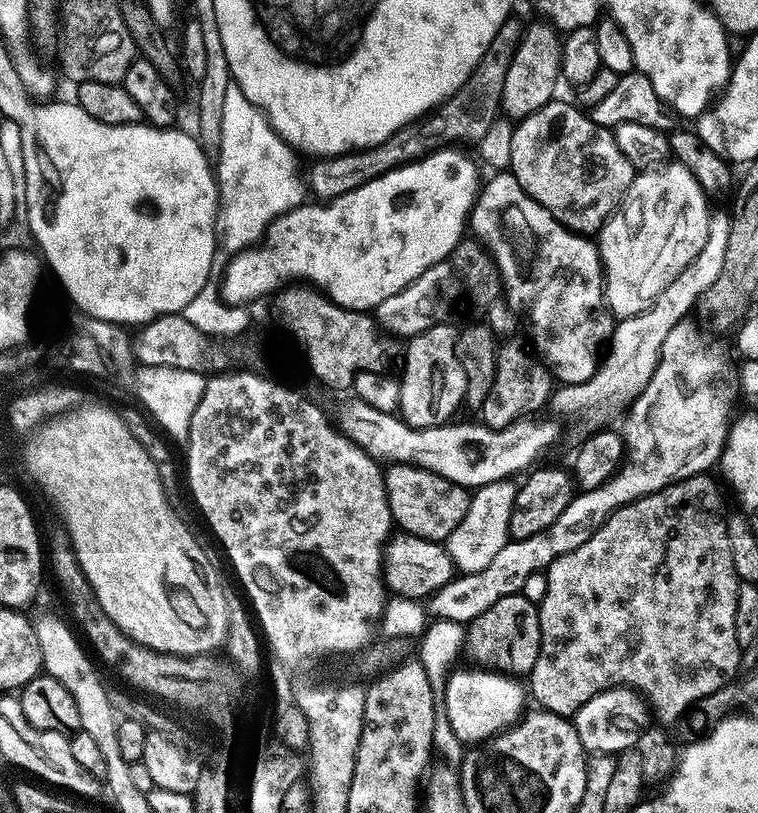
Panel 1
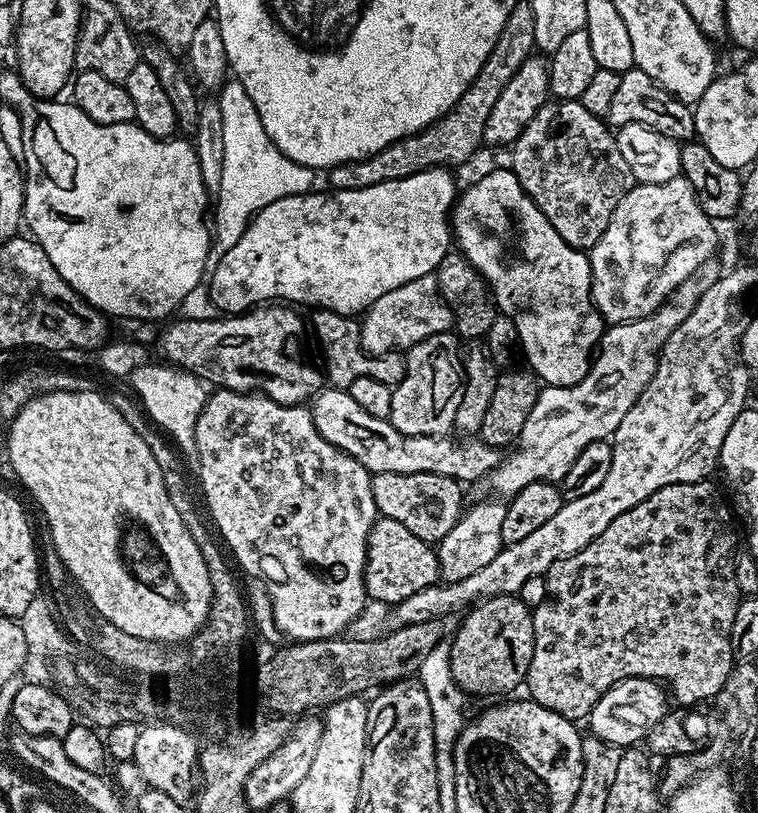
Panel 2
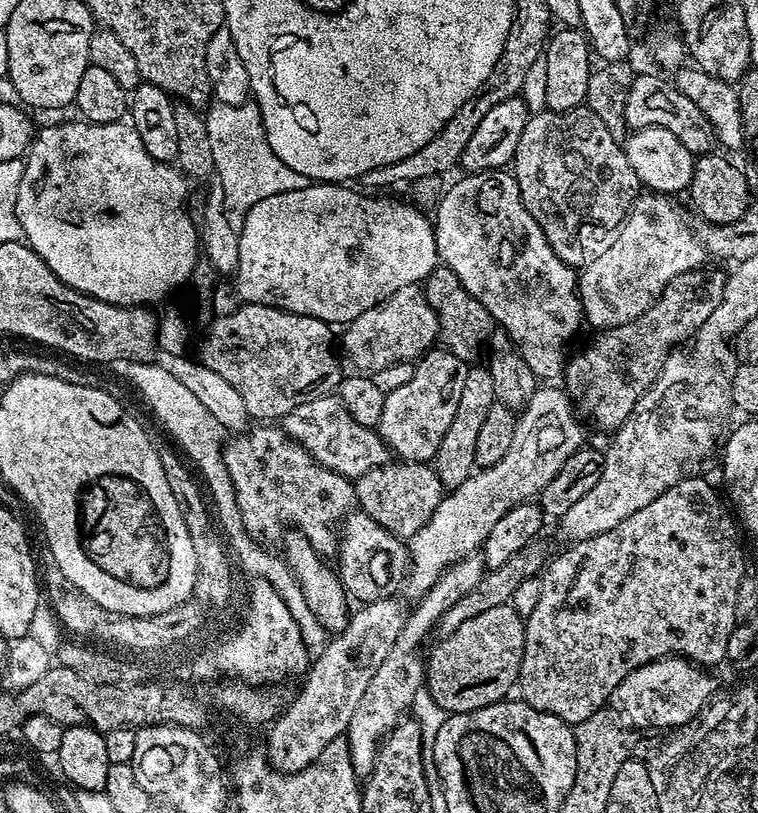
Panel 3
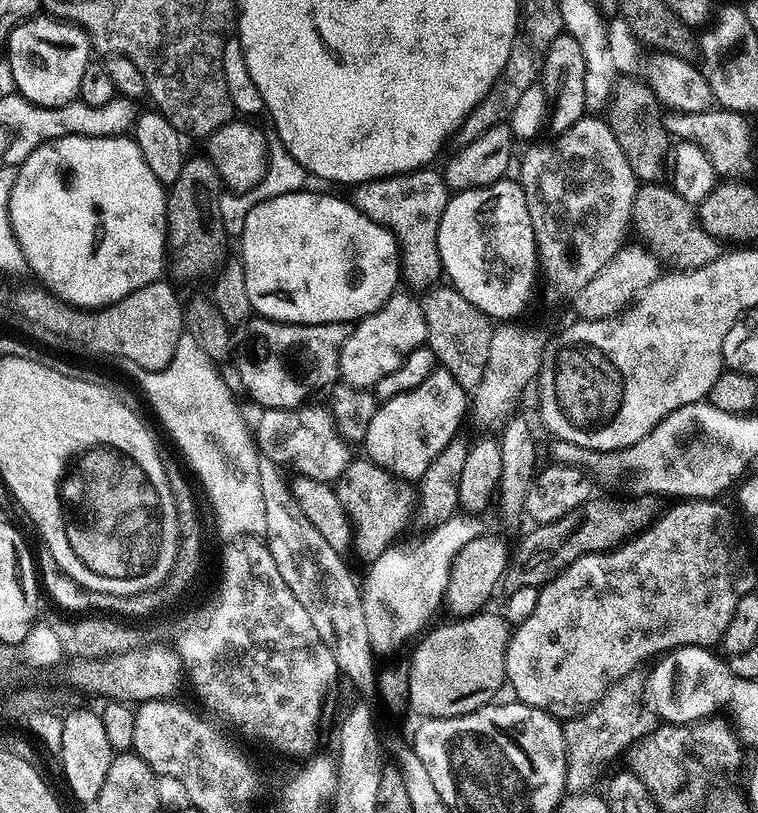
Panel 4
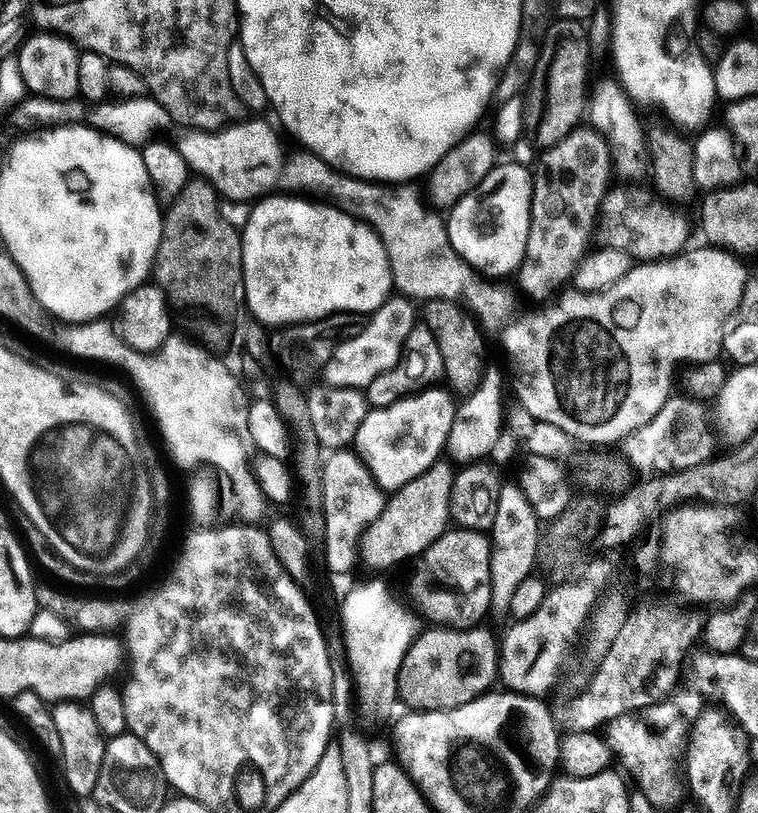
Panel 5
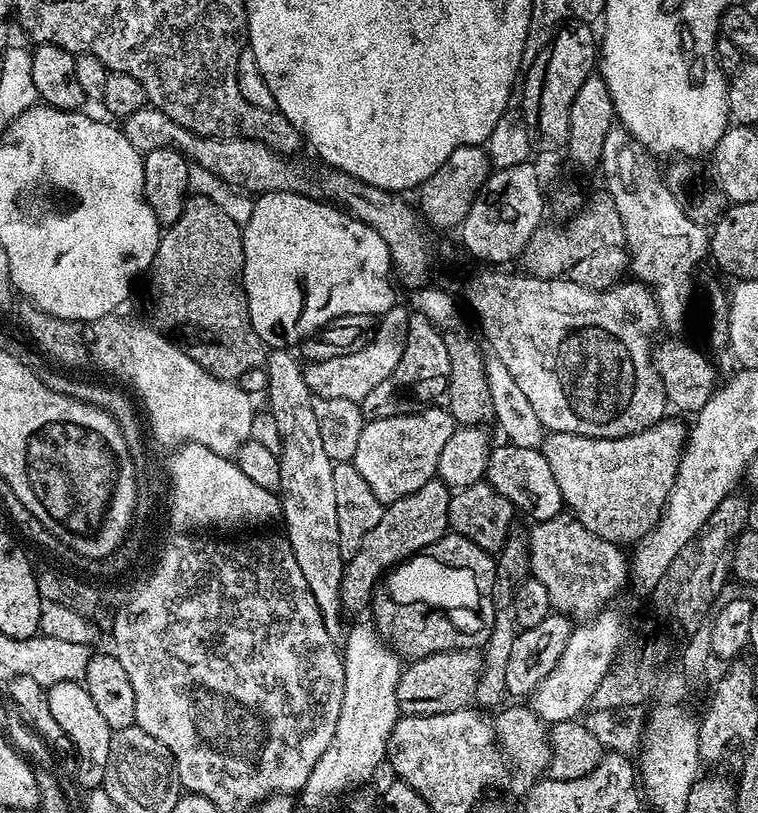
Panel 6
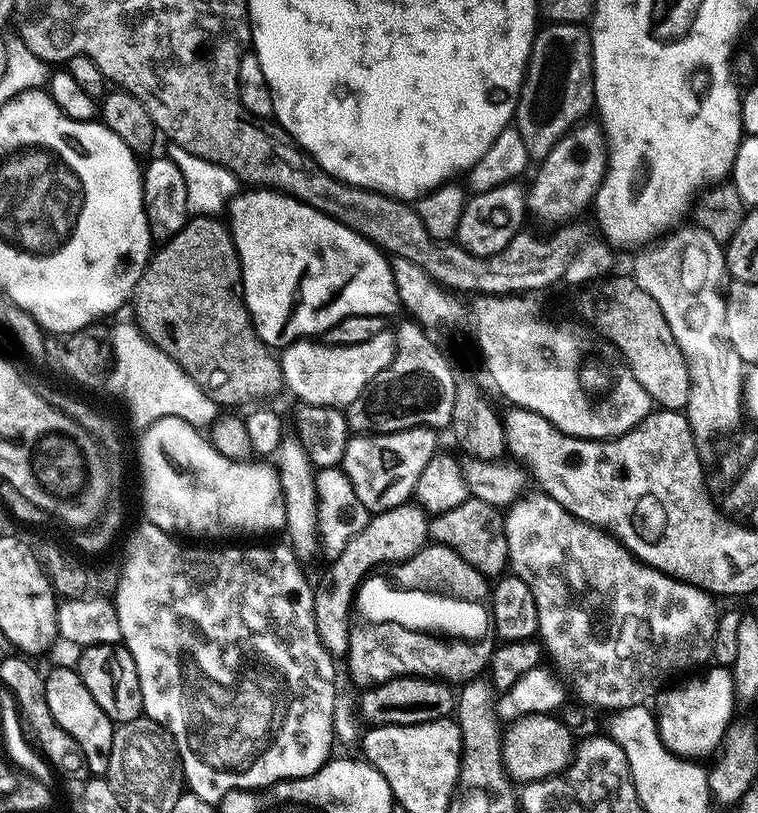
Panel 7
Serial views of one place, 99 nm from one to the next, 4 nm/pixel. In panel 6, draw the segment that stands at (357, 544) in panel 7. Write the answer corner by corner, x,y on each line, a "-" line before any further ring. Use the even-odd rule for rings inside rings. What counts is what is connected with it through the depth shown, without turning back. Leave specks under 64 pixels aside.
438,478
426,482
414,494
406,494
406,498
396,500
385,507
382,518
378,518
378,526
362,538
358,550
347,557
341,580
341,606
345,613
360,612
372,603
372,593
381,583
382,577
389,570
405,560
423,553
438,538
449,531
448,507
450,506
450,489

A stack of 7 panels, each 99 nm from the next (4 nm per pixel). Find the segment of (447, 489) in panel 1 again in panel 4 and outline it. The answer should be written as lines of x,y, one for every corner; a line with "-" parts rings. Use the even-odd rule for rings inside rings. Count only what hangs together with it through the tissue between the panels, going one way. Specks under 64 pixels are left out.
353,458
334,487
346,514
352,519
352,548
366,562
378,559
397,543
396,532
407,526
408,518
411,514
413,517
418,504
418,492
411,483
379,468
367,458

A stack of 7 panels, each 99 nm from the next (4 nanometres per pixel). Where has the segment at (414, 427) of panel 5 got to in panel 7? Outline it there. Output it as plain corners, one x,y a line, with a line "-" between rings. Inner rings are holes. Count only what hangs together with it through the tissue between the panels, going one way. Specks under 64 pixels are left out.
411,428
401,432
373,432
371,434
356,434
349,440
344,455
343,469
346,478
350,478
350,484
354,486
354,492
358,494
358,499
362,501
362,506
366,506
369,514
385,512
394,506
402,506
413,499
418,477
422,475
422,470
426,470
426,462
436,455
438,445
436,445
435,428

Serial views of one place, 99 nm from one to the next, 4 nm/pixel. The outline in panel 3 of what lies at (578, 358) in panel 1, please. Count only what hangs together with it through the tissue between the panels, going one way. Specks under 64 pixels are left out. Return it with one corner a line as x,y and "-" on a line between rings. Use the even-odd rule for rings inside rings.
497,170
497,171
491,171
491,172
473,172
471,174
464,174
461,175
461,180
457,182
456,185
453,186
452,189
445,191
442,196
442,204
445,204
448,208
460,208
460,221
452,220
449,222
448,225
445,226
444,232
442,228
442,256
444,259
444,256
446,259
446,266
450,270
454,270
454,274
458,274
458,278
462,282
462,286
466,286
466,290
470,290
470,294
474,294
474,298
478,298
478,302
482,302
482,306
486,306
486,310
490,315
492,315
493,321
499,327
505,328
505,330
508,331
510,334
510,338
513,340
513,342
516,344
516,349
520,351
522,354
522,358
526,358
526,363
530,365
530,370
534,370
534,374
536,375
537,381
540,382
552,382
555,380
552,380
555,378
563,377
564,375
564,365
566,361
569,359
570,351
568,352
568,343
571,342
572,339
575,338
576,335
580,332
580,324
582,328
582,321
584,320
584,311
582,310
582,306
580,305
580,293
578,291
578,272
577,269
574,269
570,267
566,262
562,262
562,258
558,258
558,254
554,254
554,250
550,246
550,242
546,242
546,238
542,234
542,230
538,226
538,222
534,222
534,218
530,218
530,210
526,210
526,206
522,202
522,194
518,190
518,182
516,181
515,175
511,171
508,170

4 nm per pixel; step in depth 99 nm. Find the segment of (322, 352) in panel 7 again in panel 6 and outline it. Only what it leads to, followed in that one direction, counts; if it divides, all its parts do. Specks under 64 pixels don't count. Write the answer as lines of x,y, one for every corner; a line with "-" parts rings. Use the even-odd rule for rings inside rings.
397,302
392,305
389,312
384,313
379,321
376,335
370,343
362,346
362,350
354,350
350,354
331,356
325,360
311,361
303,369
306,386
312,391
313,396
322,398
346,398
359,402
378,386
378,382
390,378
394,366
402,362
402,350
406,346
406,334
408,333
409,309

